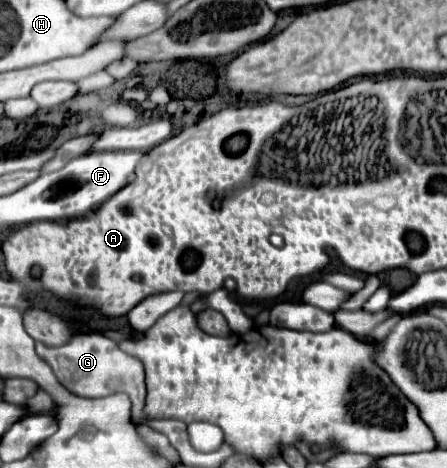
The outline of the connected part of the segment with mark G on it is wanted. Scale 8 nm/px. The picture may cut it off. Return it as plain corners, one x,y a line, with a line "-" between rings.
90,333
90,335
78,335
70,343
62,347
48,347
42,341
36,343
36,353
52,367
54,375
60,377
58,381
74,395
78,397
88,397
88,399
98,399
98,397
108,397
112,393
126,393
132,399
132,409
134,409
134,421
136,425
148,425
148,427
162,427
160,433
164,433
170,441
170,445
176,451
194,451
190,445
190,437
186,431
186,423
182,421
172,421
172,419
150,419
146,417
144,409
144,399
146,399
146,387
144,387
144,365
140,359
130,357
124,353
118,343
104,333

